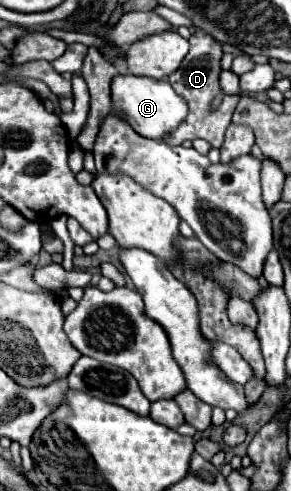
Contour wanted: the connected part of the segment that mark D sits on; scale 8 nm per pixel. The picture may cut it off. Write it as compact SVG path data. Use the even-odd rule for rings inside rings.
M197 30L191 38L189 38L189 54L187 54L187 60L183 60L183 64L175 70L175 74L169 76L169 82L171 86L175 88L175 92L179 96L183 96L189 104L189 114L187 118L179 124L179 128L175 132L171 132L169 136L163 138L163 142L167 144L181 144L183 140L195 140L195 138L203 138L207 140L211 146L219 148L225 140L225 130L229 128L231 124L231 116L235 112L235 106L239 102L239 94L231 96L231 94L223 94L221 90L221 84L219 84L219 74L221 74L221 56L223 56L223 48L221 44L211 38L209 34ZM223 94L223 102L221 102L221 108L217 112L209 112L209 104L215 96Z

